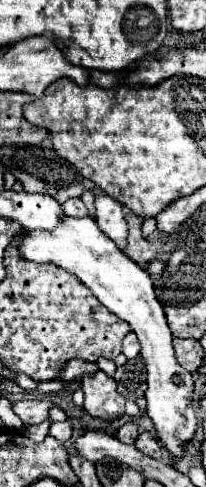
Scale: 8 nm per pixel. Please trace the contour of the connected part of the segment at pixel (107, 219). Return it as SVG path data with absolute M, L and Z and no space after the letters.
M99 193L95 197L95 207L97 207L97 225L99 229L111 237L121 251L125 251L127 245L127 221L123 217L123 205L109 195Z

